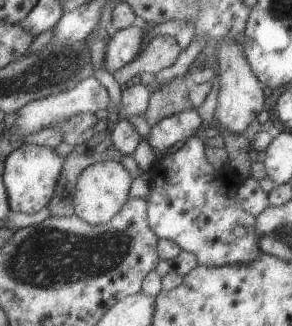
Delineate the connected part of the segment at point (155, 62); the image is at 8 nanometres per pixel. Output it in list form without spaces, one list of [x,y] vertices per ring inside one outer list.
[[[155,35],[147,42],[145,49],[140,50],[136,57],[124,67],[117,69],[113,78],[120,85],[127,82],[133,75],[139,72],[155,74],[162,68],[171,66],[177,55],[181,52],[177,40],[169,35]]]

